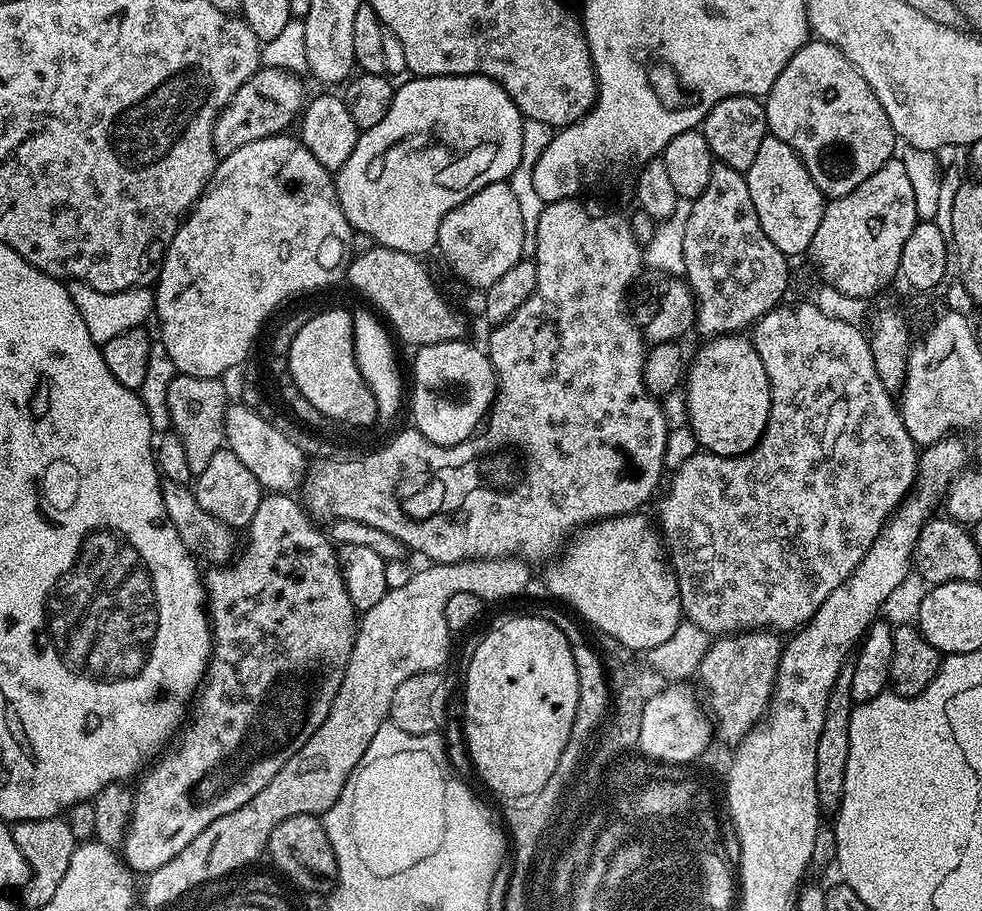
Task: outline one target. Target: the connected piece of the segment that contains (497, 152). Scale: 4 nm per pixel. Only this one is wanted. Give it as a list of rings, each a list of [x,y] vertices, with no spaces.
[[[417,76],[408,78],[408,81],[401,88],[399,85],[393,91],[390,110],[386,110],[382,122],[378,122],[378,126],[363,129],[359,138],[356,139],[356,145],[350,158],[346,158],[346,162],[342,162],[342,166],[335,169],[336,197],[342,206],[342,214],[346,214],[349,224],[355,231],[370,234],[370,238],[379,247],[402,250],[417,258],[423,257],[425,255],[423,252],[437,247],[439,227],[442,226],[442,220],[446,218],[446,214],[450,214],[459,204],[466,202],[484,187],[488,187],[492,183],[505,182],[512,177],[522,158],[522,126],[524,121],[525,117],[520,115],[518,106],[514,106],[510,94],[506,94],[506,90],[502,90],[500,83],[491,80],[488,76]]]

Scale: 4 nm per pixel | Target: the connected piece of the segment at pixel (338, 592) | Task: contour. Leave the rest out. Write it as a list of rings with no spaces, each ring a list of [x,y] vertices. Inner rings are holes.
[[[282,492],[261,495],[258,511],[254,513],[254,518],[246,529],[248,545],[241,552],[239,549],[231,562],[209,567],[207,569],[209,572],[203,573],[208,619],[212,626],[212,659],[208,661],[206,679],[194,704],[194,715],[187,721],[183,731],[171,741],[167,751],[139,777],[140,785],[135,785],[132,797],[132,822],[128,825],[128,835],[125,836],[122,845],[122,859],[133,873],[147,874],[158,870],[158,866],[166,866],[166,862],[170,862],[174,854],[182,854],[182,850],[186,850],[186,846],[190,846],[190,842],[194,842],[194,838],[198,838],[198,834],[202,834],[202,830],[206,830],[210,822],[218,822],[222,814],[230,814],[230,810],[246,806],[246,802],[250,802],[250,798],[254,798],[254,794],[258,794],[258,790],[262,790],[262,786],[266,786],[266,782],[270,782],[270,778],[274,778],[274,774],[278,774],[278,770],[282,770],[282,766],[286,766],[286,762],[290,762],[290,758],[294,758],[294,754],[298,754],[298,750],[306,746],[310,734],[314,734],[314,730],[322,726],[322,722],[328,717],[328,711],[334,706],[334,698],[344,681],[344,671],[356,642],[358,613],[350,602],[350,594],[346,594],[346,586],[340,573],[340,557],[333,541],[325,533],[324,537],[312,525],[313,517],[305,511],[301,501],[297,497],[295,500],[294,497],[295,495]],[[299,612],[313,612],[316,620],[312,616],[300,617]],[[240,712],[246,718],[246,722],[242,722],[242,728],[238,724]]]

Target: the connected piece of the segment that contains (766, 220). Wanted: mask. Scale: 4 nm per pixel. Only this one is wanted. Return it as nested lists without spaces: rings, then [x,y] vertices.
[[[767,134],[746,175],[750,198],[754,201],[754,210],[758,210],[758,222],[762,222],[762,230],[766,230],[766,238],[770,238],[784,256],[795,258],[803,252],[805,255],[811,249],[818,222],[822,222],[826,197],[818,190],[801,156],[777,136]]]

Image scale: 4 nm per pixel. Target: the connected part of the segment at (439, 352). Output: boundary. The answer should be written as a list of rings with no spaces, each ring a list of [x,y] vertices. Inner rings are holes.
[[[467,339],[447,340],[437,344],[417,347],[416,361],[412,364],[412,420],[415,431],[420,432],[435,444],[461,444],[481,427],[487,417],[496,391],[496,371],[488,361],[483,347],[475,348]]]

